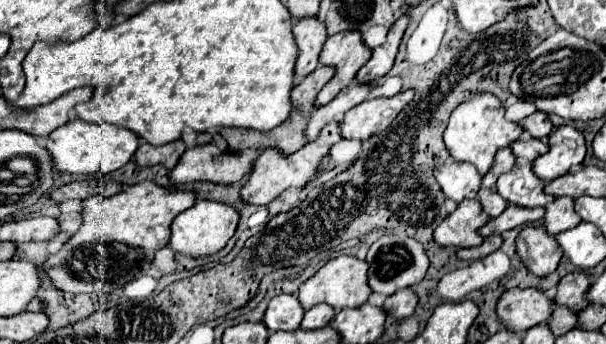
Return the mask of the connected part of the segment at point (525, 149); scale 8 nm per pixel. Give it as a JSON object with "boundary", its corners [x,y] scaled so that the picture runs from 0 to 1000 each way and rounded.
{"boundary":[[[863,395],[856,407],[850,407],[843,419],[843,436],[853,459],[870,459],[870,465],[883,465],[889,459],[893,448],[903,442],[903,419],[896,407],[886,407],[886,401],[876,401],[876,395]]]}

